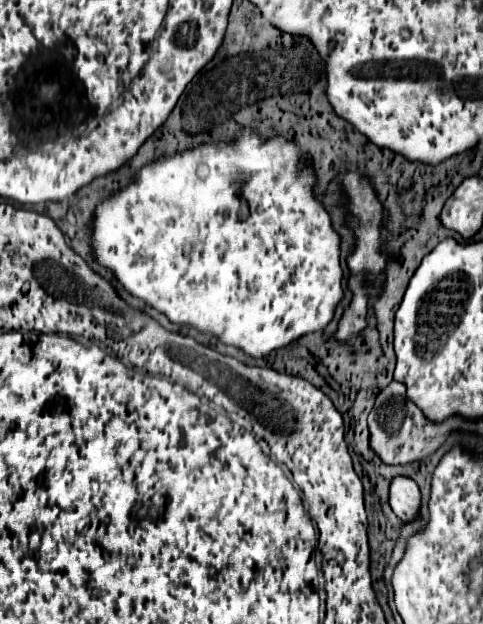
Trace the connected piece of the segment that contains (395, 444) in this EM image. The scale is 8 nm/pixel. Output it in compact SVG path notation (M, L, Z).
M400 382L388 384L376 398L376 404L368 416L370 426L370 448L378 454L378 458L386 464L410 464L420 462L426 456L432 456L452 432L462 432L458 428L460 418L450 418L444 424L432 424L424 418L420 408L406 398L406 388Z

